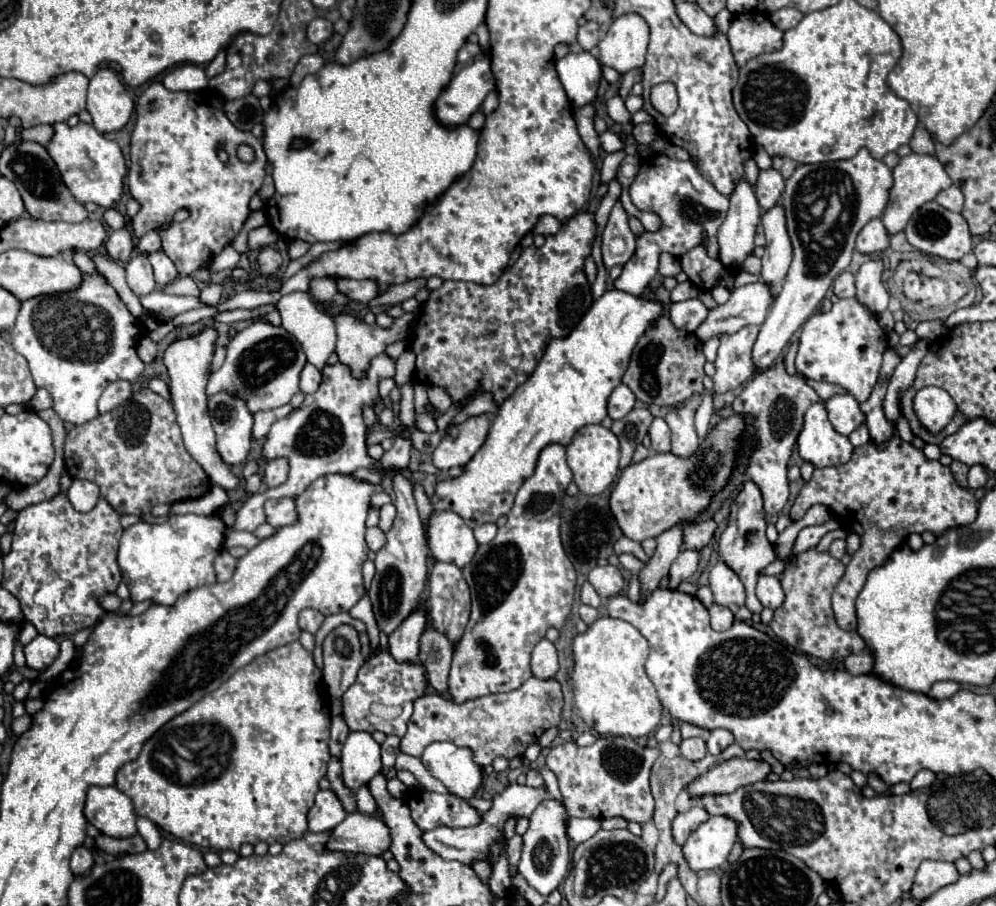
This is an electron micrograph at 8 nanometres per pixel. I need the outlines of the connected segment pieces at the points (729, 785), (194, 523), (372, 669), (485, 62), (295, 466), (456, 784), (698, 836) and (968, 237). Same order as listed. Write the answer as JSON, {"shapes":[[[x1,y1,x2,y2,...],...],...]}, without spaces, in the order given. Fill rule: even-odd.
{"shapes":[[[734,757,724,765,708,771,702,779,694,781,688,787,688,793,692,797,700,797,704,793,712,793,712,795,732,793,742,785,764,781,770,773,772,773,772,767,762,759,754,761,746,757]],[[170,515,168,521,160,525,140,521,124,529,118,549,118,565,132,599,150,599,160,605,172,605,182,593,214,583,216,577,212,563,222,549,224,533,224,521,214,515]],[[378,647,376,653,370,653,368,661,360,667,354,685,342,697,344,721,346,721,348,729,352,729,352,731,368,731,368,733,382,731,386,735,402,737,408,727,408,719,412,717,412,705,420,695,426,693,426,689,428,689,428,673,420,661,396,663,396,659,392,659,390,651,384,651,382,647],[380,705,398,707,400,709,398,717,380,719,380,711,378,711]],[[476,59,472,65,458,71,444,93,436,99,438,121,446,127,466,123,468,117,478,111,484,97,494,89,496,81,490,71,490,59]],[[382,353,382,355,376,355,370,363,370,367,364,371,364,375,358,379,352,375,350,367,344,365,344,363,334,363,334,365,324,365,322,369,322,383,318,387,316,393,312,395,306,395,304,403,294,409,290,415,286,415,284,419,278,419,270,433,266,435,266,441,264,441,264,447,262,447,262,459,268,463,272,459,288,459,288,465,290,465,290,475,286,479,286,483,278,486,275,489,270,489,267,492,256,493,251,495,248,500,245,501,243,506,236,513,236,523,234,523,234,529,242,529,242,531,254,531,258,525,262,525,266,521,264,517,264,511,260,509,260,505,263,505,267,499,282,499,282,497,296,497,300,495,314,479,326,475,326,473,354,473,356,469,374,469,378,471,376,467,376,459,372,459,368,455,368,445,366,445,366,425,362,421,362,411,364,407,376,407,378,401,380,401,380,393,378,393,378,383,380,379,386,379,386,377,394,377,396,373,396,361]],[[436,741,424,749,420,761,430,775,450,789,450,793,466,801,474,799,482,781,482,769,472,761,470,749,450,741]],[[710,817,686,841,684,857,692,871,716,869,728,861,738,841,738,825,730,817]],[[928,201,926,205,922,205,908,221,904,233,910,245,920,249,922,253,936,255,946,261,960,261,966,253,972,251,972,233,968,231,968,221,960,213,952,213,940,207,936,201]]]}

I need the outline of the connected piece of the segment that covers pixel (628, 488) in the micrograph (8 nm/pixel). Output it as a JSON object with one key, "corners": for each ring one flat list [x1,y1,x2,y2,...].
{"corners":[[734,415,718,423,690,459,680,459,672,453,656,453,622,469,622,475,610,493,610,511,622,533,628,539,644,541,648,537,658,537,680,521,694,521,698,513,708,507,712,495,728,481,742,429,742,417]]}

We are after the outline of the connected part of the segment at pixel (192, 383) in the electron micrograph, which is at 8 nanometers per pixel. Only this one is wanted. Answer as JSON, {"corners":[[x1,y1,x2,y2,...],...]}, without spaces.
{"corners":[[204,327,198,335,176,339,164,351,164,365,168,369,168,387,170,387,170,401,176,413,176,423,180,425,184,445,188,453,202,465,206,475,212,483,220,485,222,489,230,491,238,485,238,477,230,471,226,463,222,463,220,455,216,453,216,437,208,415,208,395,206,395,206,381,210,375,210,365,214,357,214,345,218,339,218,331,214,327]]}

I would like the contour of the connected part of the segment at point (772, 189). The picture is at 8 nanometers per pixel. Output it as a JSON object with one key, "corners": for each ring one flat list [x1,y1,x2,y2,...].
{"corners":[[774,167,760,171,756,181,756,197,762,209,774,207,780,201,782,191,784,191,784,179]]}

